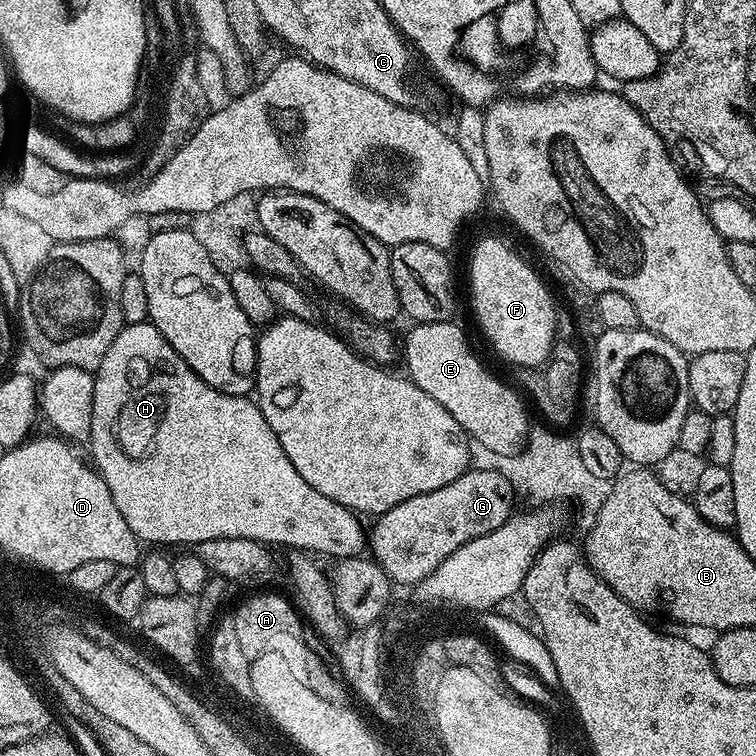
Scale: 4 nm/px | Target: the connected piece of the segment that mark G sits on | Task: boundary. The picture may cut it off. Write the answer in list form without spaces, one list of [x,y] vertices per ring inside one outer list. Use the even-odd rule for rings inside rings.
[[[472,468],[454,478],[450,486],[406,498],[406,502],[389,512],[379,513],[375,517],[376,525],[370,528],[371,559],[397,585],[416,586],[464,543],[490,534],[511,518],[514,513],[512,498],[512,486],[502,474]]]

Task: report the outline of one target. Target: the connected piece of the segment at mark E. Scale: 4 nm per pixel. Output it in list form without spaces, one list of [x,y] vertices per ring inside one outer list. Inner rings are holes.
[[[451,319],[442,322],[413,323],[404,336],[404,360],[408,363],[407,375],[434,402],[442,402],[450,414],[454,414],[454,422],[462,426],[472,440],[477,440],[483,446],[490,447],[500,454],[514,455],[528,442],[530,421],[520,396],[508,384],[503,384],[492,372],[484,369],[484,364],[472,353],[464,332]]]

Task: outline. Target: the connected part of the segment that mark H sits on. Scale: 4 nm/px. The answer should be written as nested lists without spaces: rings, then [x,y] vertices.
[[[151,322],[125,324],[94,377],[90,460],[110,486],[114,506],[137,540],[148,546],[195,546],[218,538],[250,538],[265,546],[281,544],[284,550],[331,558],[359,556],[365,551],[366,528],[360,525],[361,517],[326,494],[318,494],[294,470],[294,462],[286,458],[286,450],[282,450],[278,434],[270,430],[259,403],[248,396],[219,392],[202,382]]]

